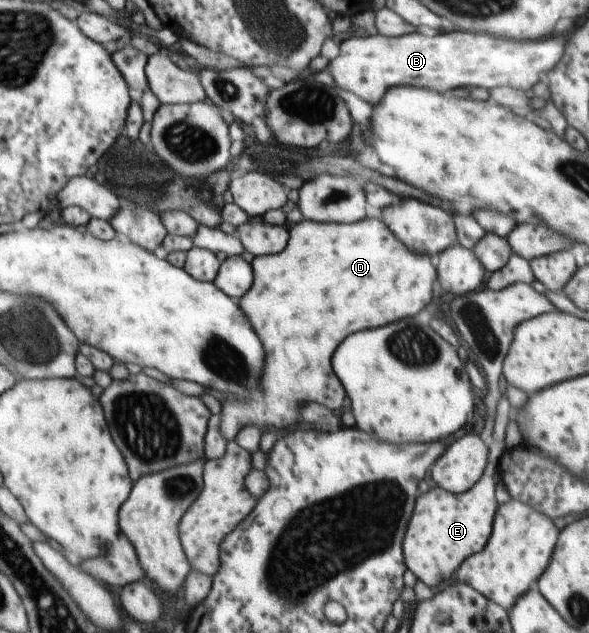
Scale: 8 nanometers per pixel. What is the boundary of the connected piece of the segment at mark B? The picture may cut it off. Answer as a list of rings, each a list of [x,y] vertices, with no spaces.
[[[440,31],[433,37],[424,36],[416,32],[404,34],[395,38],[380,35],[359,34],[358,37],[344,39],[340,43],[340,53],[336,59],[328,61],[326,69],[332,75],[334,83],[340,89],[346,89],[360,97],[362,101],[376,105],[382,95],[391,87],[410,86],[415,88],[426,88],[436,93],[448,92],[455,87],[484,87],[492,90],[496,86],[508,86],[520,91],[526,91],[538,80],[542,79],[544,73],[552,70],[555,63],[562,55],[562,39],[537,39],[537,40],[507,40],[496,36],[482,35],[472,32],[443,32]]]

